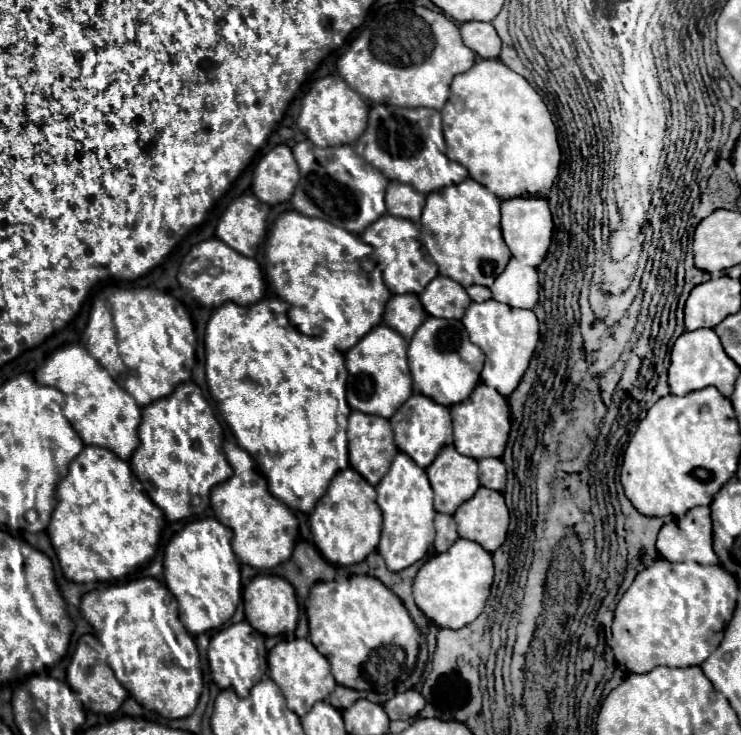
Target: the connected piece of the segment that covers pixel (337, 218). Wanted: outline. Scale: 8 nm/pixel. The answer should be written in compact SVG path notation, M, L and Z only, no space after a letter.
M303 140L293 146L293 156L301 168L301 188L327 216L333 218L337 226L361 234L371 222L379 218L379 214L385 214L383 198L389 180L365 160L361 162L361 158L353 152L353 146L317 148L309 140Z

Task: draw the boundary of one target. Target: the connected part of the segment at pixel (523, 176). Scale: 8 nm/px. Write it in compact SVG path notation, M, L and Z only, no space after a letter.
M479 60L471 70L453 78L451 92L453 98L461 100L447 100L441 110L443 136L447 144L445 154L449 156L449 160L457 160L461 166L465 166L473 180L489 188L501 200L515 196L547 198L553 180L559 174L561 150L557 128L537 90L521 74L507 68L501 60Z

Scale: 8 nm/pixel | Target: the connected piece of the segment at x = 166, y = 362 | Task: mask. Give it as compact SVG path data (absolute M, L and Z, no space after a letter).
M119 286L105 288L93 302L85 334L89 354L95 360L99 360L107 372L111 372L113 380L121 384L121 388L125 388L139 406L147 406L149 402L167 396L179 382L191 378L191 368L195 364L193 322L183 302L167 292L155 288L119 288Z

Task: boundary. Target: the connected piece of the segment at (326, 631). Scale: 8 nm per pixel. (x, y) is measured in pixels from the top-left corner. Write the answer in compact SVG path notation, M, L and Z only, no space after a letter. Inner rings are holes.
M349 576L343 580L317 582L309 594L307 618L309 640L329 660L333 678L341 686L359 688L357 680L361 678L361 664L367 660L369 652L379 646L401 646L407 654L407 666L415 666L419 630L401 600L373 576Z

